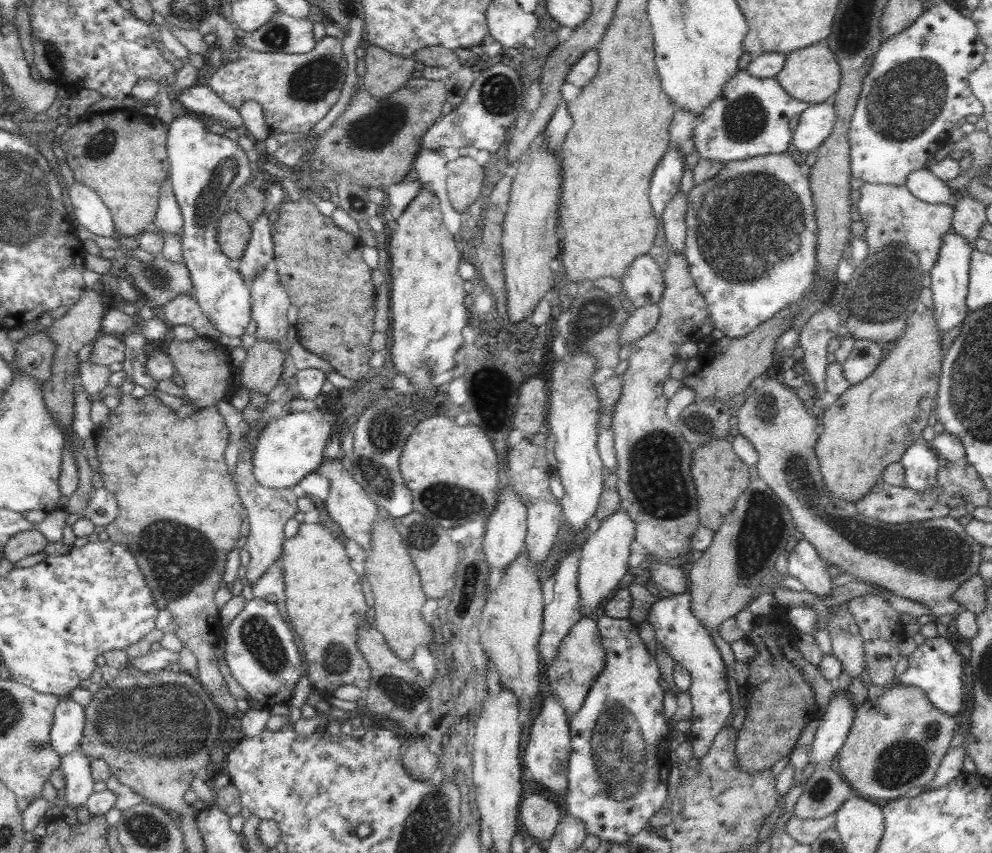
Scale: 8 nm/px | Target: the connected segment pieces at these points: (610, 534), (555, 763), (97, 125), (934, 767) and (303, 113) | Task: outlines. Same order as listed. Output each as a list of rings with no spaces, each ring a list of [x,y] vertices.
[[[616,511],[606,516],[600,522],[600,528],[588,535],[583,544],[580,544],[580,559],[578,559],[578,592],[581,601],[582,618],[592,618],[598,606],[614,588],[616,589],[620,580],[630,570],[628,556],[630,555],[630,544],[635,540],[636,524],[634,520],[624,511]]]
[[[548,696],[542,701],[542,709],[530,728],[531,735],[524,752],[522,765],[530,770],[536,784],[562,796],[566,795],[568,790],[568,758],[572,751],[569,720],[566,719],[564,710],[555,697]]]
[[[126,106],[109,113],[88,114],[58,137],[58,146],[61,146],[66,155],[66,162],[73,170],[75,180],[94,190],[110,209],[118,236],[137,237],[149,230],[155,220],[162,183],[169,176],[167,128],[158,117]]]
[[[900,684],[886,688],[880,698],[869,697],[854,711],[854,722],[842,750],[835,757],[834,767],[864,798],[900,799],[910,788],[926,788],[951,748],[950,740],[956,735],[956,720],[952,716],[938,710],[921,688]]]
[[[326,35],[306,54],[270,54],[241,45],[238,59],[210,70],[205,84],[234,108],[239,109],[249,99],[258,102],[270,131],[308,133],[338,101],[347,69],[348,62],[338,37]]]

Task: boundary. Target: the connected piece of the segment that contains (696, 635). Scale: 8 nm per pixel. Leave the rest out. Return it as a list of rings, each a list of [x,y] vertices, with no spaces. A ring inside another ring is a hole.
[[[662,593],[649,610],[647,620],[654,626],[654,636],[657,642],[662,644],[666,654],[670,654],[675,663],[678,662],[690,672],[692,715],[688,719],[691,720],[692,727],[686,734],[686,741],[673,753],[673,763],[684,767],[690,758],[701,759],[706,756],[718,731],[731,720],[732,702],[728,690],[728,670],[710,633],[692,614],[690,593]]]

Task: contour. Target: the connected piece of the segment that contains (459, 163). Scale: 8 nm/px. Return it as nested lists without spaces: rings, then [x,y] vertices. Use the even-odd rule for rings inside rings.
[[[465,152],[453,161],[447,161],[448,178],[446,190],[453,208],[459,213],[468,210],[474,201],[480,199],[484,167]]]

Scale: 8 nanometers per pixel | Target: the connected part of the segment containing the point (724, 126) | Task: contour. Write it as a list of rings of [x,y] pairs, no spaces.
[[[746,70],[734,72],[724,88],[722,96],[714,98],[714,102],[702,112],[701,118],[696,121],[694,146],[702,159],[712,159],[720,163],[730,163],[735,160],[744,160],[760,155],[779,155],[791,150],[793,133],[790,130],[790,119],[808,108],[810,103],[802,102],[790,96],[776,78],[754,78]]]

